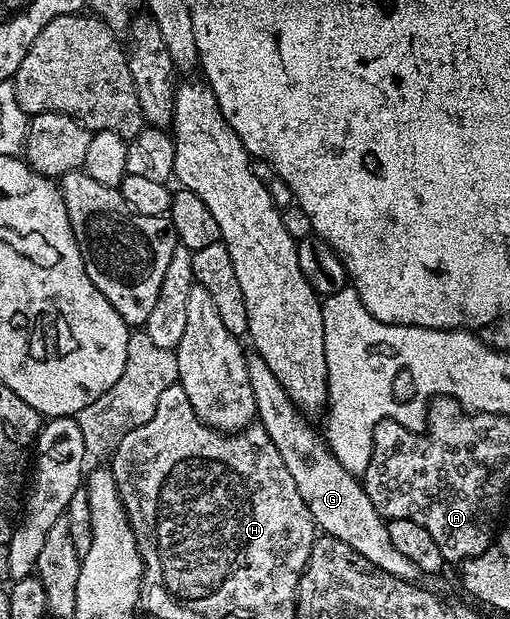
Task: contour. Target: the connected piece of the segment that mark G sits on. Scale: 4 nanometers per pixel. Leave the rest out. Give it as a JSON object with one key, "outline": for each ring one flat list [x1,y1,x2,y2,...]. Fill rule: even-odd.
{"outline":[[257,354,247,356,249,370,249,386,253,386,253,402,257,423,265,426,265,434,273,438,273,446,281,454,285,466,297,486,301,498,305,498,305,506,309,506,309,514,313,514,320,533,345,542,345,546,353,546,361,558,365,558,373,566,385,570,385,574,393,574,410,584,418,584,436,594,442,593,443,576,434,572,421,570,421,566,413,566,405,554,393,546,389,539,387,521,369,502,369,494,364,490,360,477,349,474,341,462,331,453,331,447,322,435,310,424,308,417,300,412,299,407,285,394,285,386,273,378,273,370,265,366,265,358]]}

